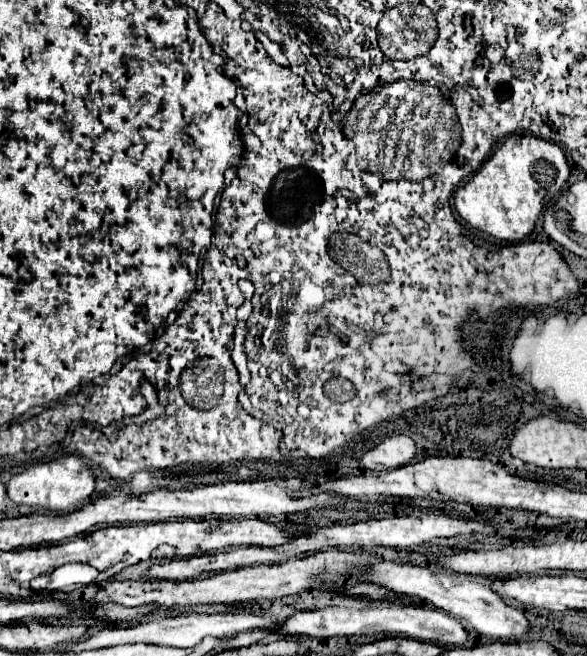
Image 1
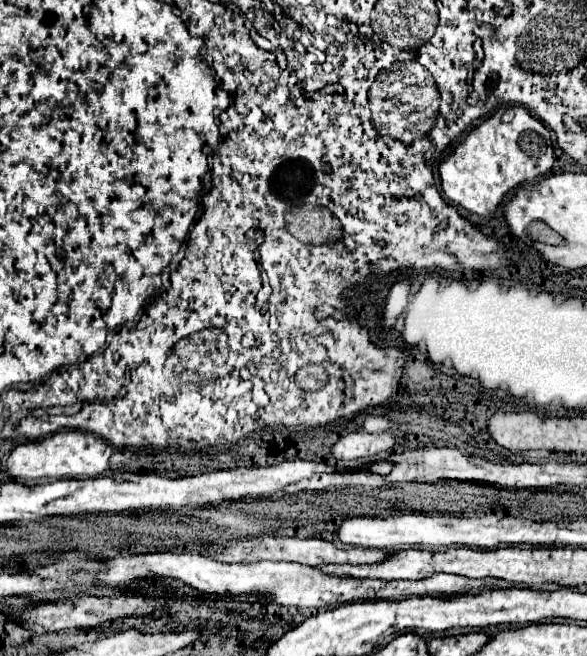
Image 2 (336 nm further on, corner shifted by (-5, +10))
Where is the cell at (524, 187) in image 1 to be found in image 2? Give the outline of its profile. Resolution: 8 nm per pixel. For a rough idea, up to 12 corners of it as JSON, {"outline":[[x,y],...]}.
{"outline":[[525,107],[493,113],[439,165],[445,197],[493,217],[553,167]]}

